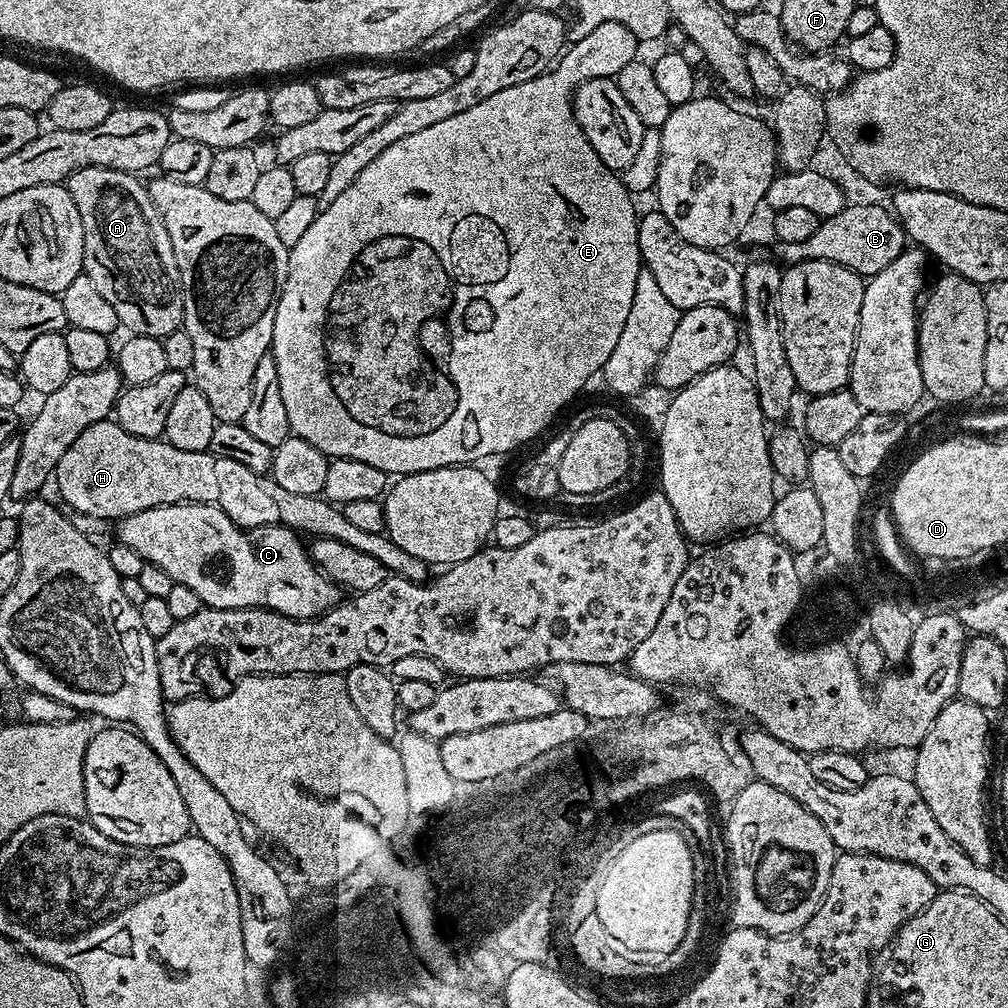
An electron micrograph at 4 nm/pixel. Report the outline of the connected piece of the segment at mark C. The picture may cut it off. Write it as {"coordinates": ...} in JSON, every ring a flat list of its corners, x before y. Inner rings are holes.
{"coordinates":[[163,504,138,514,124,516,115,525,115,539,130,546,145,564,166,570,174,584,190,586,206,608,268,608,295,620,313,620,335,608,342,600,342,589,312,561,305,541,290,528,265,526,240,528,223,507,214,504]]}

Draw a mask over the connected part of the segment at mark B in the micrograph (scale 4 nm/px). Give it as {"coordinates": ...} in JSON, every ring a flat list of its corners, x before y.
{"coordinates":[[856,204,853,208,852,205,845,206,843,210,833,216,823,217,817,223,814,234,810,234,810,238,806,238,806,242,790,242,783,245,782,251,784,251,785,258,788,259,787,263,794,265,799,264,801,260,825,260,857,272,861,278,873,276,882,270,893,267,897,263,896,259,904,252,906,233,895,215,887,207,884,208,879,208,876,204]]}

